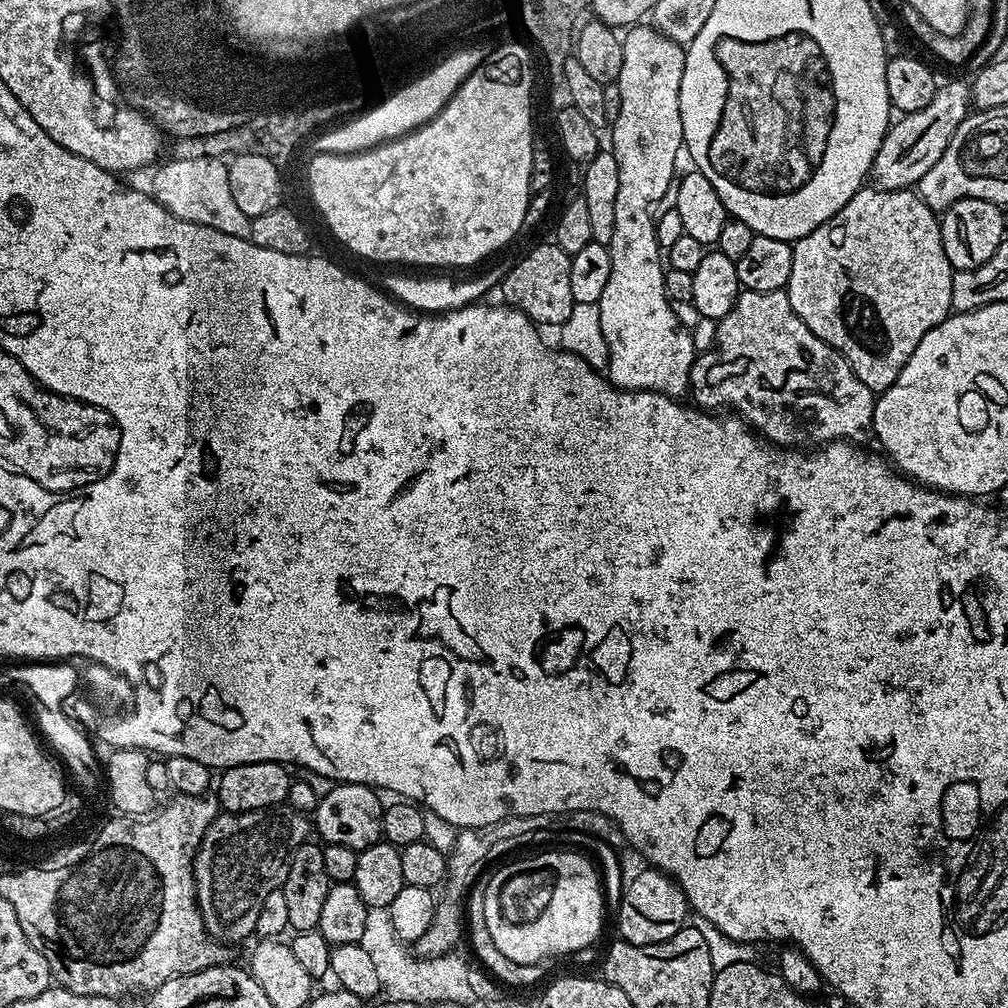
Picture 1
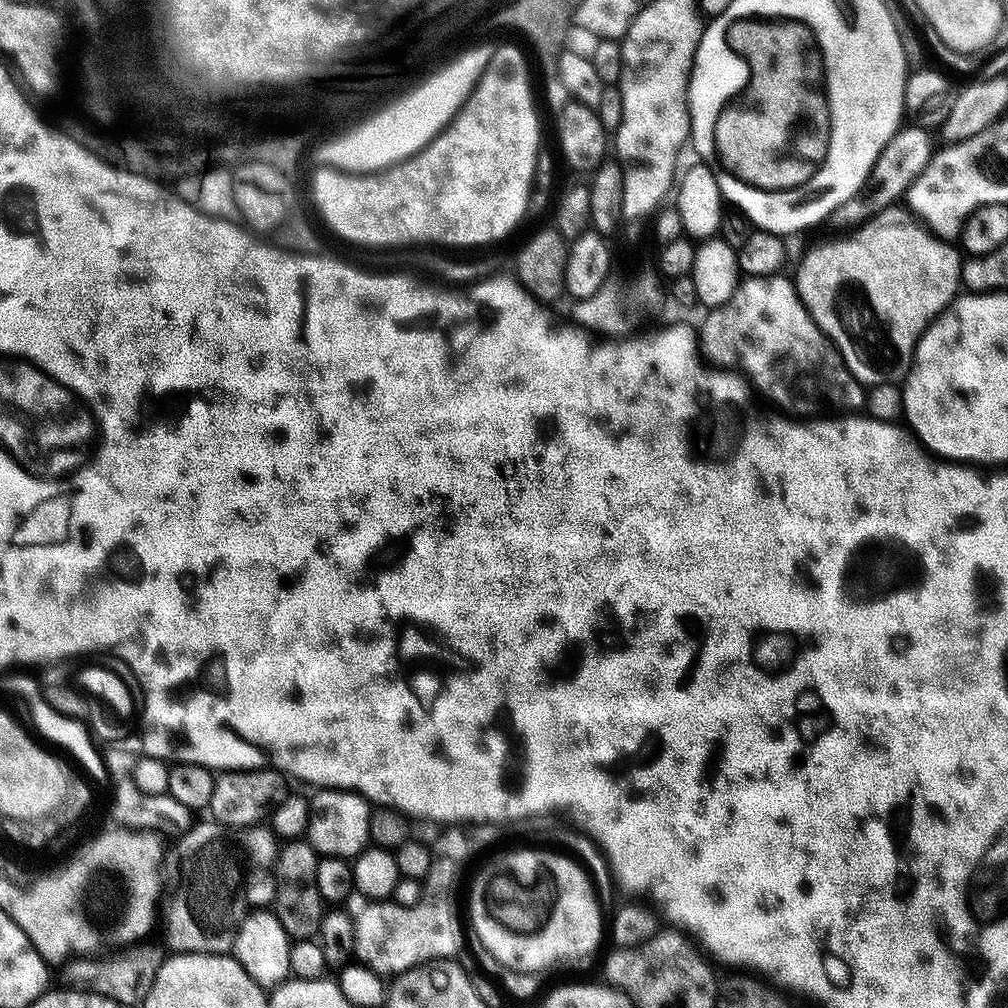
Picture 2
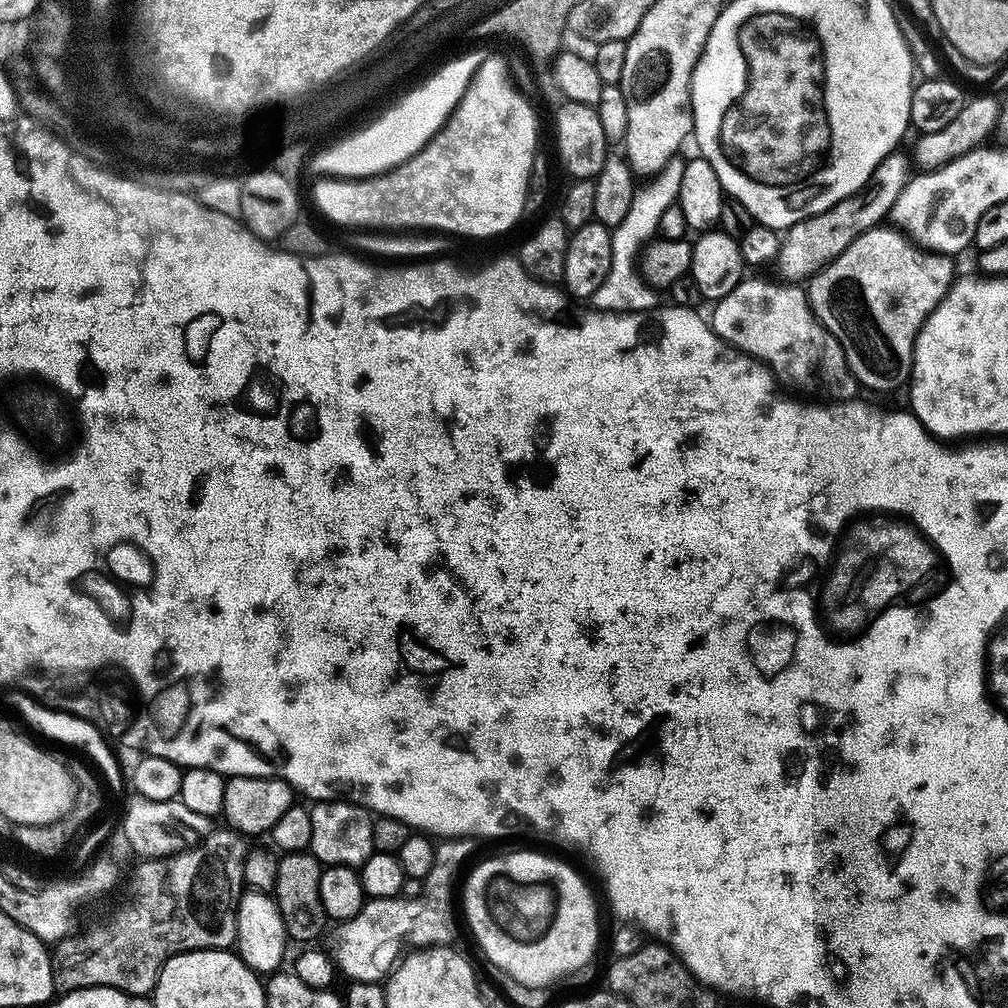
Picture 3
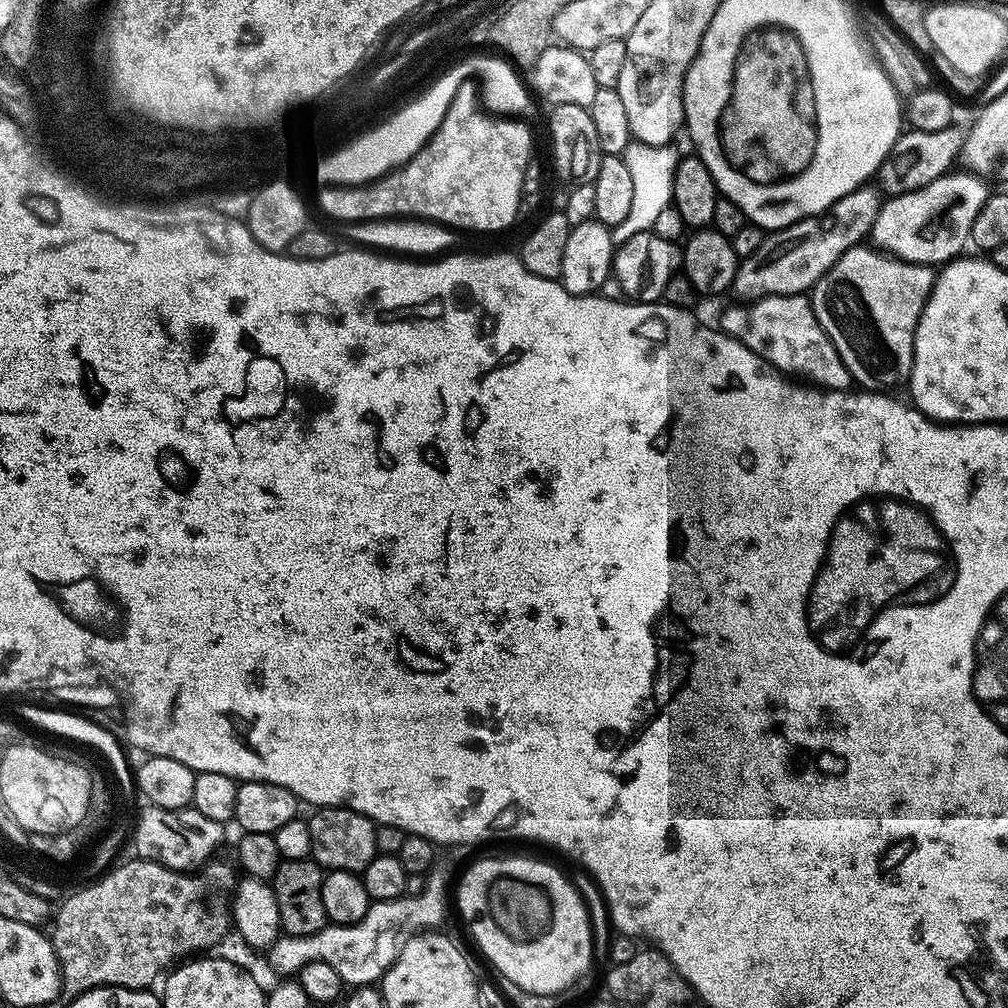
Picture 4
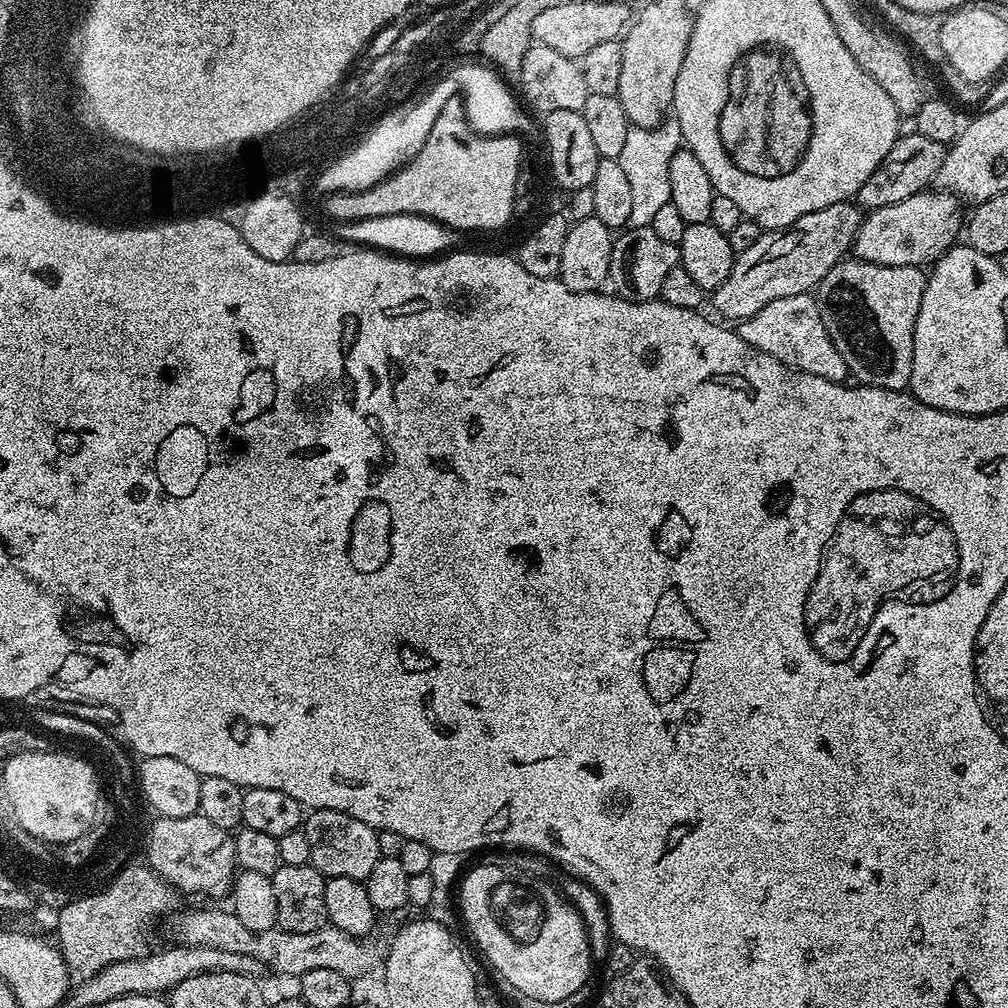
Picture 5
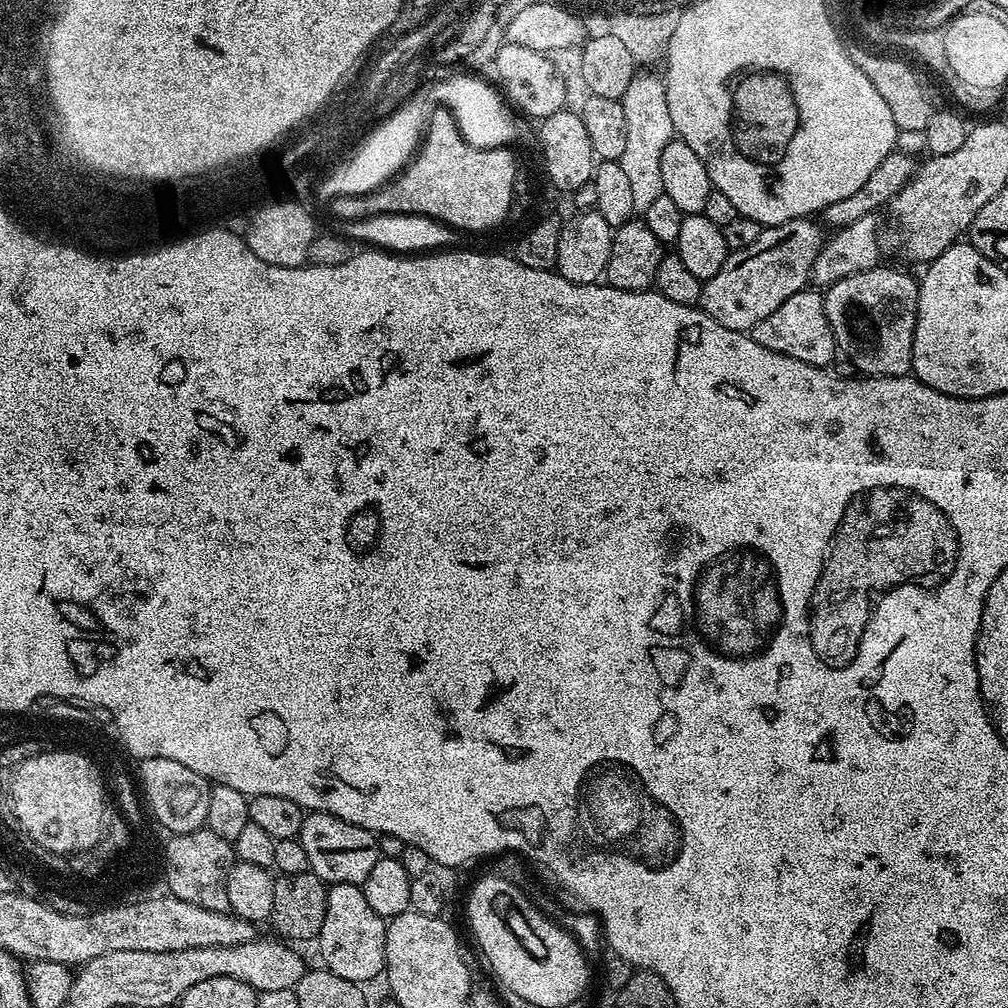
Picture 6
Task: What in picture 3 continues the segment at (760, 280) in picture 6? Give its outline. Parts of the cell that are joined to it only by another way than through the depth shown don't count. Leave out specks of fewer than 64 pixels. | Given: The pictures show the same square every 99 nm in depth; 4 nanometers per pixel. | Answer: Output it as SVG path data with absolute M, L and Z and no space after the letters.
M903 150L891 152L854 194L787 229L783 233L780 252L774 261L775 267L780 267L780 272L784 275L781 277L788 282L807 281L824 265L838 258L838 254L842 254L842 250L846 250L846 246L850 246L850 242L854 242L857 236L883 225L889 219L894 202L898 202L898 194L902 194L913 175L914 164L909 153Z

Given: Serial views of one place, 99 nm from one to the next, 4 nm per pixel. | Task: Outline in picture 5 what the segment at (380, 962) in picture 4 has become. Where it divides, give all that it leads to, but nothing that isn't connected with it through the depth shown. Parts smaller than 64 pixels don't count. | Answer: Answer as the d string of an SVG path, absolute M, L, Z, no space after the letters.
M227 907L224 908L188 908L185 912L180 912L181 910L176 910L171 913L167 917L166 923L168 923L168 932L173 936L175 943L180 946L210 946L210 950L222 950L223 952L229 952L230 954L246 954L250 958L254 958L259 961L262 966L268 967L277 972L280 976L292 976L292 978L298 978L302 974L306 974L306 970L338 970L338 974L342 974L343 976L347 976L349 978L355 978L355 976L360 976L364 971L367 970L368 967L371 966L372 963L376 960L376 952L371 948L370 945L364 944L365 942L361 937L351 936L350 934L346 934L342 930L338 930L334 927L326 927L322 930L313 930L310 934L290 934L286 930L282 930L281 928L275 927L270 930L262 930L261 932L255 932L254 930L250 930L247 928L241 920L236 917L236 913L229 910Z

